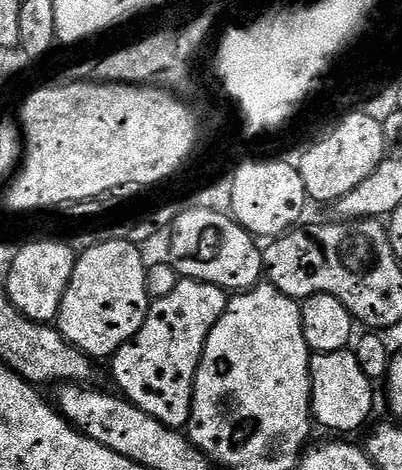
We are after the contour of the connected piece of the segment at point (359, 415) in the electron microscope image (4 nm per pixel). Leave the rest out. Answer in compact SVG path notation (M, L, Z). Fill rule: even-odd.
M351 348L342 351L318 353L310 361L312 380L312 416L315 424L333 429L333 434L356 433L372 413L372 387L374 381L367 377L361 363Z

